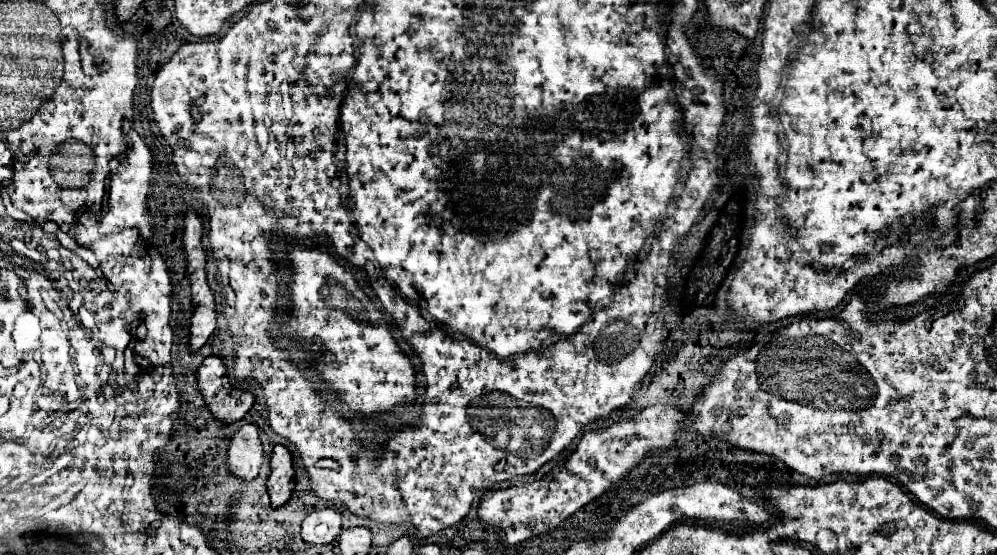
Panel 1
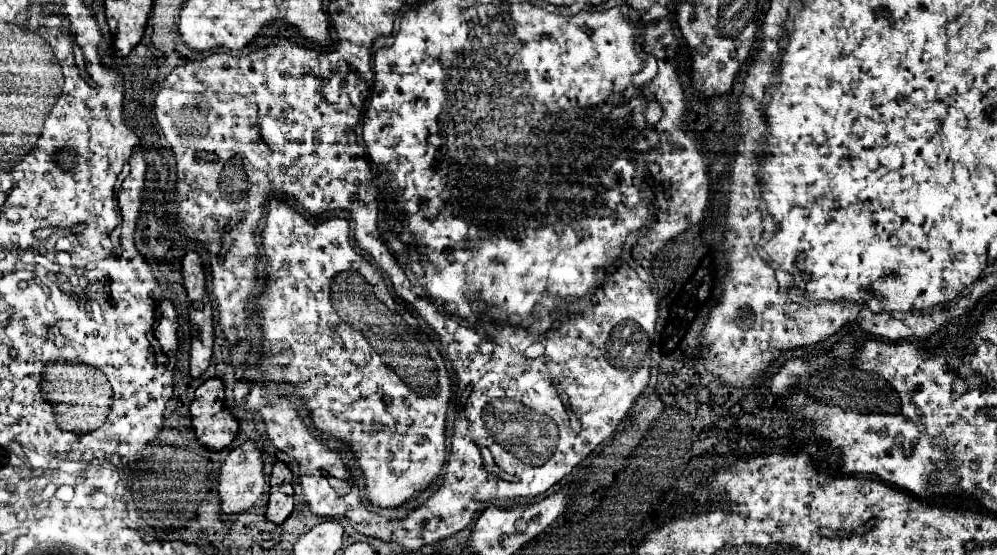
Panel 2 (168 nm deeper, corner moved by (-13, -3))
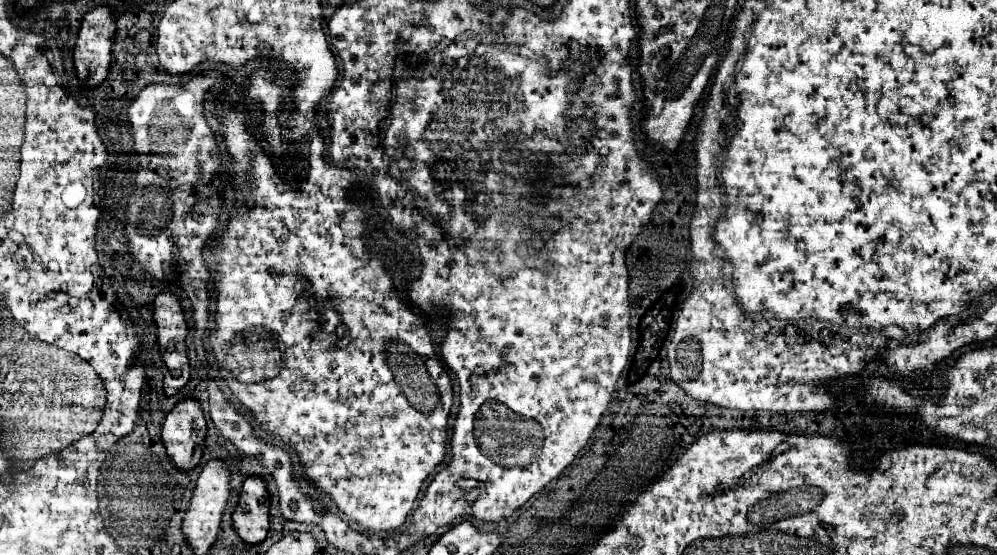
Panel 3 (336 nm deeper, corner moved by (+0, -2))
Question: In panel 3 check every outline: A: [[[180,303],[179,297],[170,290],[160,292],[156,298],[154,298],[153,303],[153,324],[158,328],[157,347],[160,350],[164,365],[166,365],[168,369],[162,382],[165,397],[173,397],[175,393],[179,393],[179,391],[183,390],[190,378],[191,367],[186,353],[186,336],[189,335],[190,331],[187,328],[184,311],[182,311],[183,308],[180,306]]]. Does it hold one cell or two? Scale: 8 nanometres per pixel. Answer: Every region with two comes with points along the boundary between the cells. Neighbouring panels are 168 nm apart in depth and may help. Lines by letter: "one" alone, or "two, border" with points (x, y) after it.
A: one

